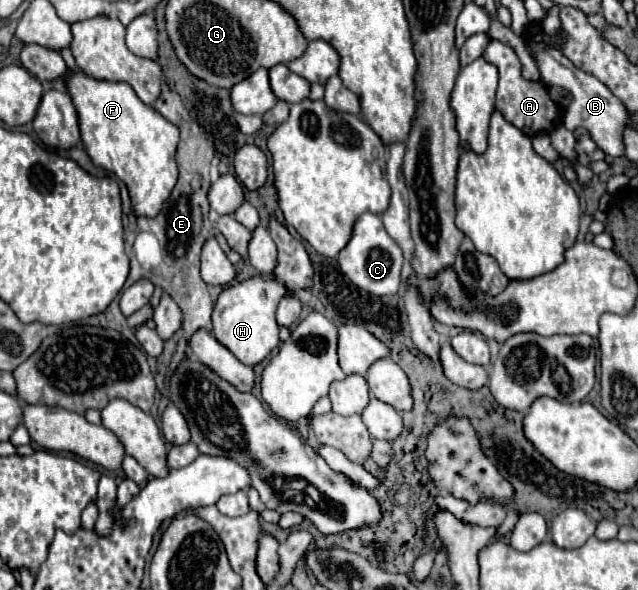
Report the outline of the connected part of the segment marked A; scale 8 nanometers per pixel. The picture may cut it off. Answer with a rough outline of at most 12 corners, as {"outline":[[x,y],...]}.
{"outline":[[491,40],[499,68],[495,108],[529,138],[551,134],[561,110],[541,82],[523,78],[515,50]]}

